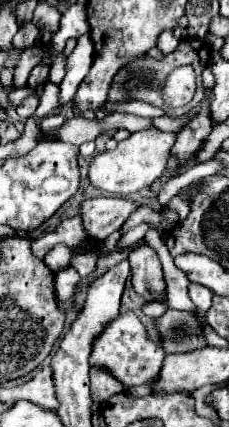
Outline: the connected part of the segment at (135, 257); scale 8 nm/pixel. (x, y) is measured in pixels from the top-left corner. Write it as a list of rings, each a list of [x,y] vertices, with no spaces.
[[[140,245],[136,251],[130,253],[128,261],[132,267],[134,291],[138,291],[138,295],[142,295],[144,299],[150,299],[150,301],[158,299],[166,283],[164,283],[162,265],[158,261],[156,251],[148,245]]]

